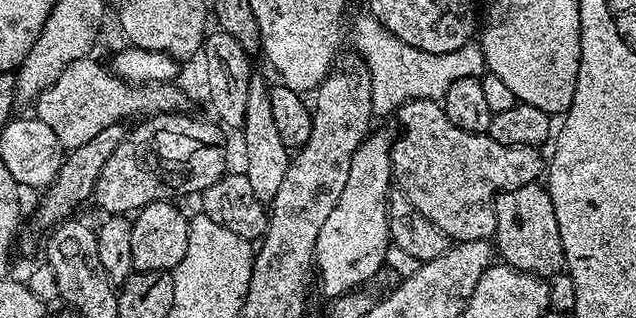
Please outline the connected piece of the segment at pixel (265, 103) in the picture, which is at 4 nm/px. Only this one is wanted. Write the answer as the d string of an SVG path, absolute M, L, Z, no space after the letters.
M251 73L248 84L248 108L244 111L244 124L240 128L242 134L242 150L246 153L244 173L248 184L252 184L252 192L260 201L269 203L280 189L280 183L290 167L292 157L291 147L280 140L280 131L276 128L276 120L272 116L272 100L268 82L258 75Z

